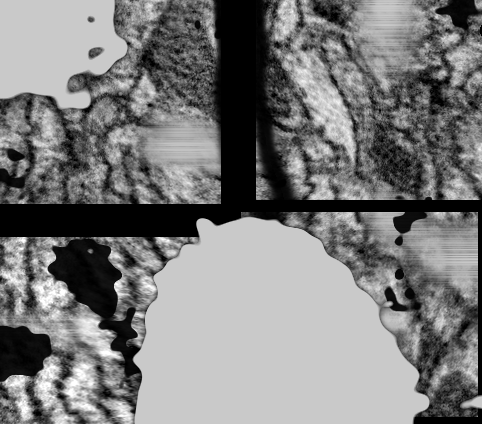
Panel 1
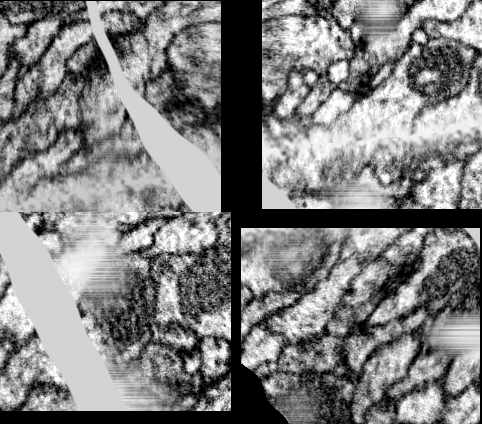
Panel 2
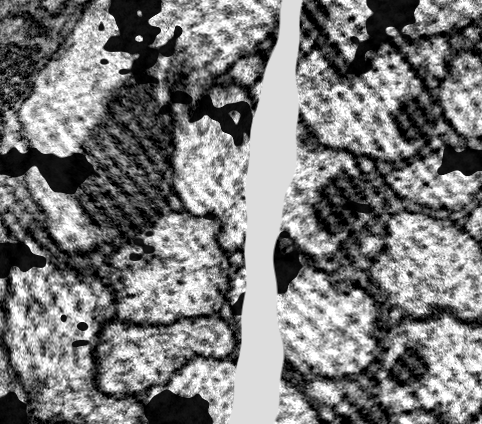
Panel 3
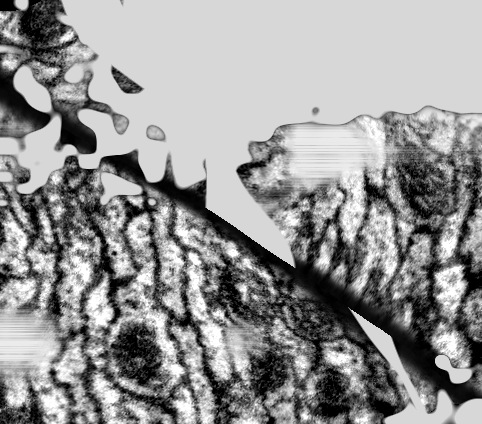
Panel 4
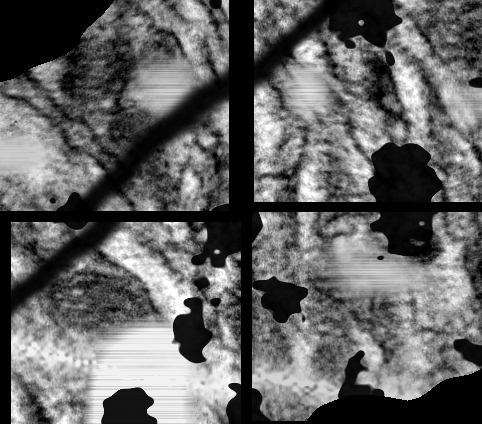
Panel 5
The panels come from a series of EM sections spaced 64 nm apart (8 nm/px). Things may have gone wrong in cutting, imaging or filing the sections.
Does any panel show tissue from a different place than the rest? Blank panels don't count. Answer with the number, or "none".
3

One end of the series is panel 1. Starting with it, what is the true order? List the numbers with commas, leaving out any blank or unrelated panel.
1, 4, 5, 2

